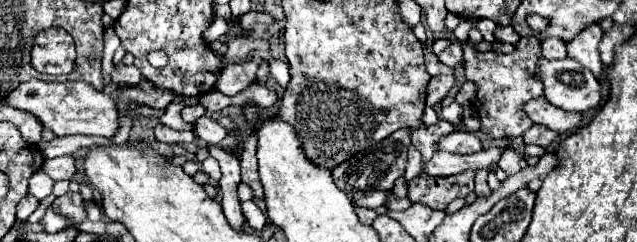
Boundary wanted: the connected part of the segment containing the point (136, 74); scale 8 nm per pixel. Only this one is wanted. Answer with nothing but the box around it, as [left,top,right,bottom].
[112,64,144,84]

